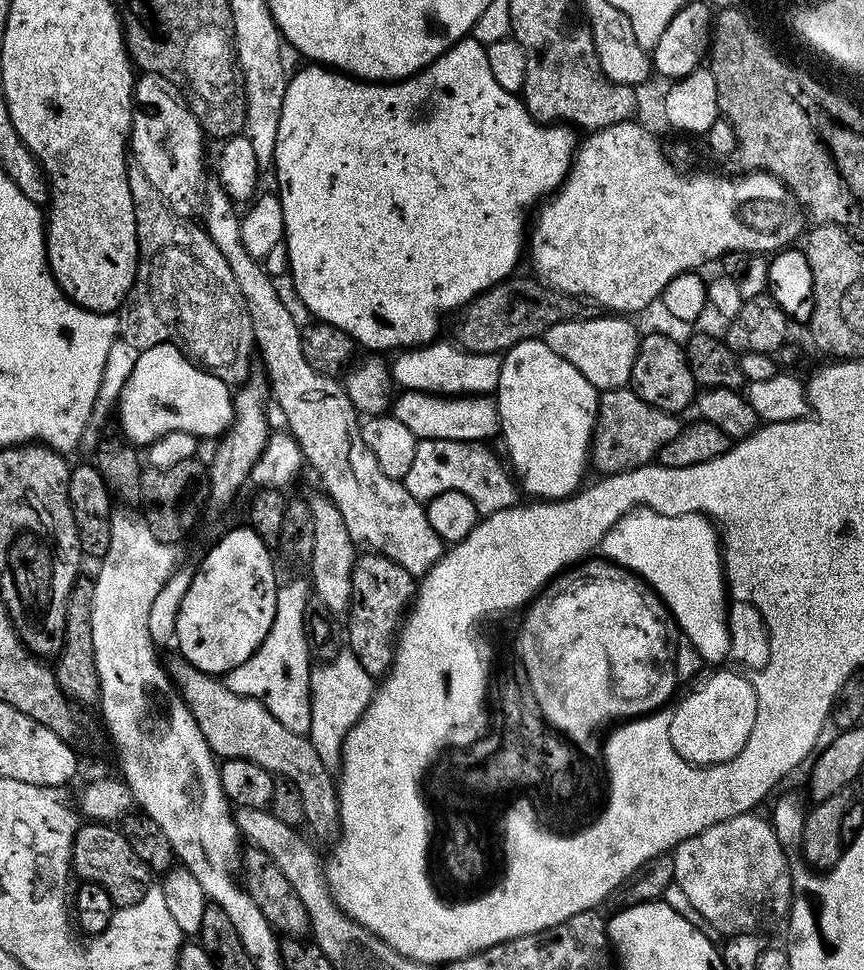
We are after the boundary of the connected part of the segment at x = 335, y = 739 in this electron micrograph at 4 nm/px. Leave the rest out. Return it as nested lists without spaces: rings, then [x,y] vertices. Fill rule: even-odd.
[[[341,650],[332,660],[317,663],[310,674],[310,730],[307,738],[318,750],[322,766],[330,770],[340,767],[344,740],[368,709],[374,691],[374,678],[362,670],[362,662],[353,652]]]

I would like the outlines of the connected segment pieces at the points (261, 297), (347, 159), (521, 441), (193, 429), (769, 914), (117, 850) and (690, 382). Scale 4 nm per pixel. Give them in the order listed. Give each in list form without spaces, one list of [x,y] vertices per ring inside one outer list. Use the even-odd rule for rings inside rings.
[[[220,186],[209,187],[204,194],[202,205],[202,227],[207,232],[209,238],[222,250],[222,258],[226,258],[226,266],[230,266],[230,274],[234,274],[234,282],[238,282],[238,290],[242,290],[242,298],[246,298],[246,310],[250,310],[252,319],[252,329],[258,347],[258,356],[264,359],[266,379],[270,385],[270,396],[280,407],[280,412],[284,415],[287,431],[296,439],[300,447],[301,457],[320,475],[320,484],[329,500],[334,506],[338,506],[338,514],[342,514],[342,522],[346,522],[346,530],[350,530],[350,538],[358,546],[365,549],[380,552],[386,558],[390,558],[402,570],[406,570],[411,576],[417,578],[424,577],[446,551],[445,541],[434,534],[434,526],[424,513],[425,505],[419,500],[415,500],[410,494],[410,490],[401,481],[394,478],[386,478],[382,474],[382,466],[378,466],[374,454],[370,454],[370,446],[362,442],[360,426],[361,417],[356,408],[351,404],[347,396],[347,390],[337,377],[327,376],[314,366],[302,354],[302,342],[300,341],[301,325],[296,324],[290,309],[284,305],[284,300],[280,297],[278,289],[272,285],[270,277],[264,273],[264,264],[254,259],[242,246],[242,234],[240,233],[240,216],[235,212],[234,201]]]
[[[471,38],[459,40],[453,48],[447,48],[441,56],[432,64],[428,64],[421,72],[415,76],[408,77],[407,80],[397,80],[395,82],[369,82],[359,78],[353,78],[343,72],[337,72],[327,66],[304,66],[301,72],[291,73],[288,85],[286,86],[286,98],[282,98],[282,118],[278,121],[278,146],[276,147],[276,184],[278,195],[282,202],[282,218],[284,219],[283,247],[288,247],[288,268],[292,271],[292,284],[296,287],[296,296],[304,303],[304,308],[308,312],[313,312],[315,319],[322,324],[329,324],[338,330],[342,330],[357,345],[369,348],[369,353],[388,352],[393,350],[405,350],[419,348],[420,345],[430,344],[437,339],[436,331],[440,328],[440,315],[443,312],[459,310],[464,305],[470,303],[472,299],[485,292],[488,288],[493,288],[500,281],[509,279],[516,268],[516,263],[520,260],[520,255],[526,252],[526,224],[524,228],[524,215],[528,212],[528,207],[539,205],[541,201],[552,195],[564,179],[568,177],[568,172],[572,169],[572,157],[576,154],[578,147],[578,136],[571,127],[563,124],[538,124],[535,118],[528,113],[528,108],[524,105],[523,99],[517,93],[502,90],[490,74],[490,62],[488,61],[488,49],[485,45],[478,43]]]
[[[543,339],[518,342],[502,357],[494,399],[500,415],[499,435],[504,436],[508,456],[512,459],[511,471],[519,487],[532,495],[529,497],[537,501],[567,500],[585,483],[584,471],[590,468],[592,431],[596,428],[600,392],[589,380],[582,378],[582,374],[578,374],[578,370],[574,370],[566,358],[558,358],[558,354],[554,354]]]
[[[173,343],[157,344],[153,348],[141,351],[134,371],[126,378],[126,386],[120,395],[118,416],[120,412],[120,428],[125,440],[137,445],[147,446],[158,438],[171,432],[189,432],[197,438],[213,436],[219,438],[228,430],[234,415],[234,392],[227,384],[223,384],[213,372],[209,372],[189,359]]]
[[[755,814],[735,816],[726,822],[718,822],[698,835],[686,838],[671,853],[674,862],[675,884],[690,898],[694,906],[708,920],[710,926],[725,937],[739,932],[761,931],[763,924],[787,917],[792,907],[792,875],[788,872],[789,857],[785,856],[776,837],[776,829],[767,819]]]
[[[84,822],[76,829],[72,843],[71,871],[80,875],[85,884],[97,884],[110,894],[116,908],[129,908],[139,902],[148,893],[150,887],[150,869],[134,854],[128,837],[119,827],[108,822]]]
[[[652,332],[649,336],[646,336],[646,334],[641,335],[640,344],[636,348],[634,366],[632,367],[630,381],[632,392],[638,394],[638,398],[642,398],[642,402],[650,402],[650,406],[669,414],[684,414],[687,408],[691,409],[698,395],[698,385],[688,365],[684,350],[685,345],[681,341],[679,344],[674,337],[667,336],[664,332]]]

